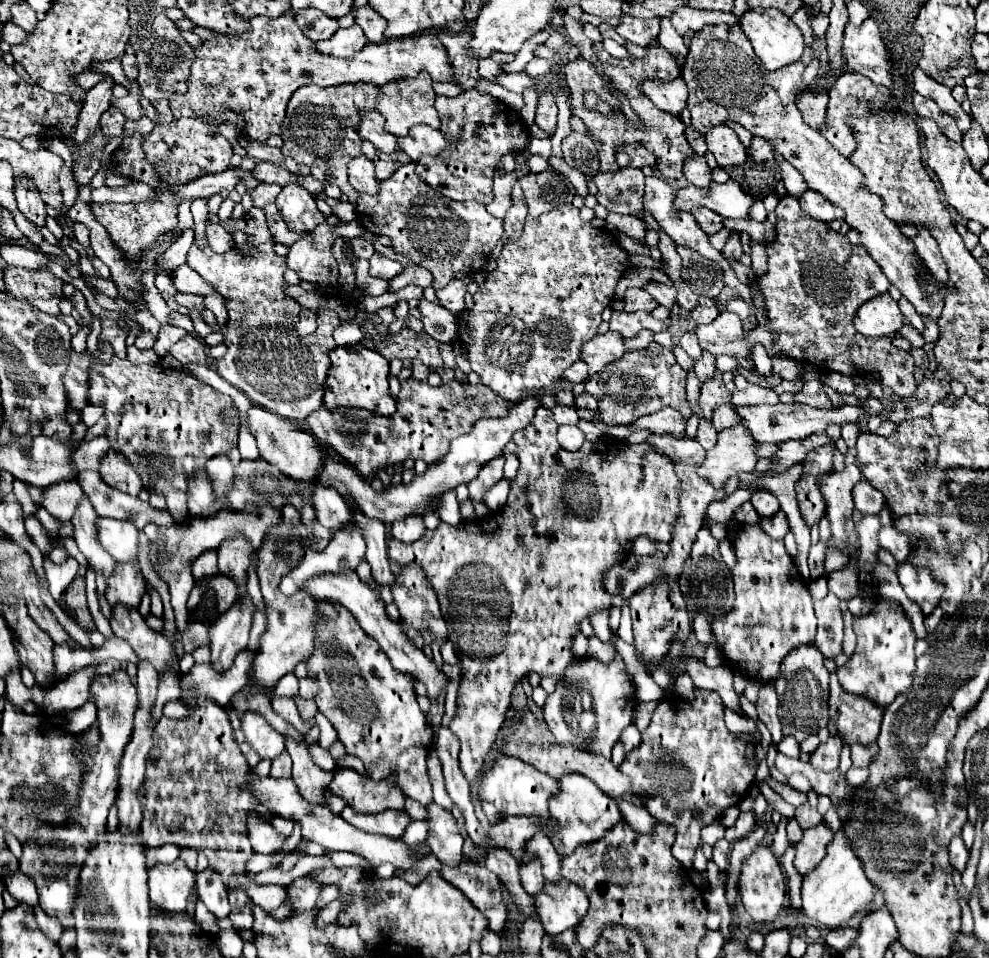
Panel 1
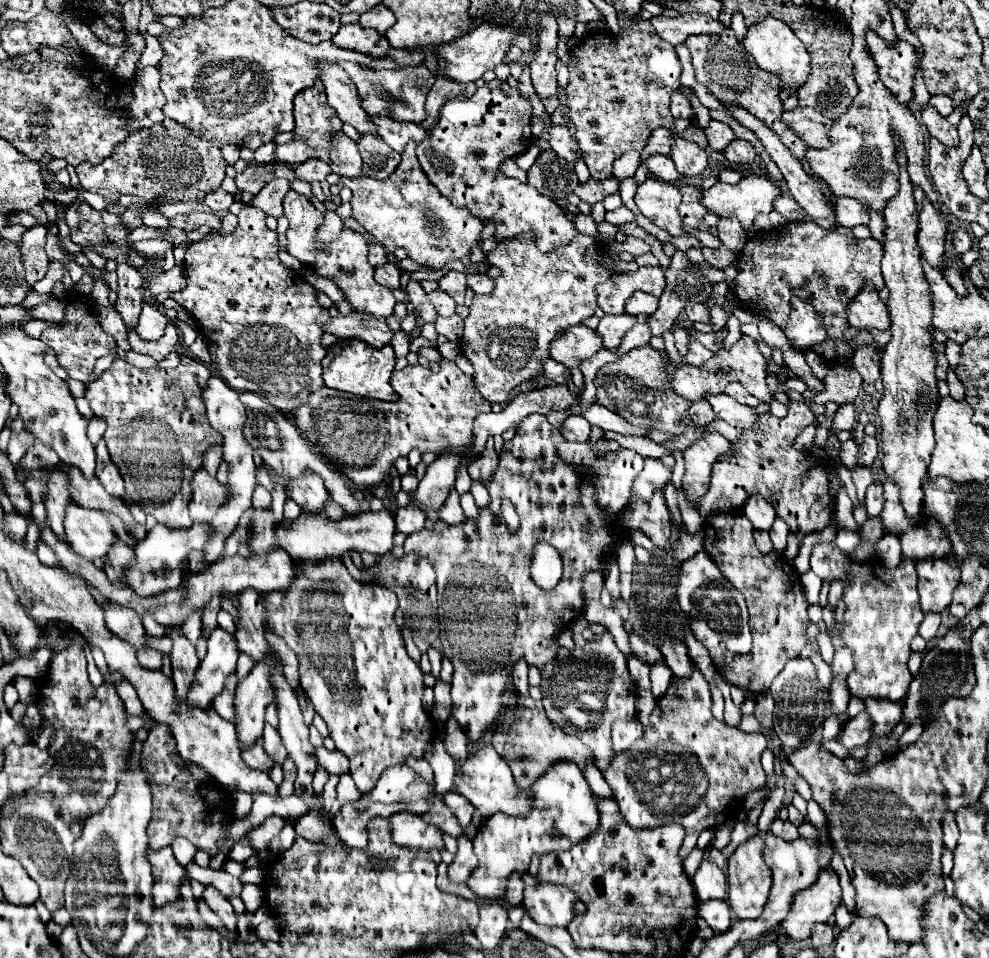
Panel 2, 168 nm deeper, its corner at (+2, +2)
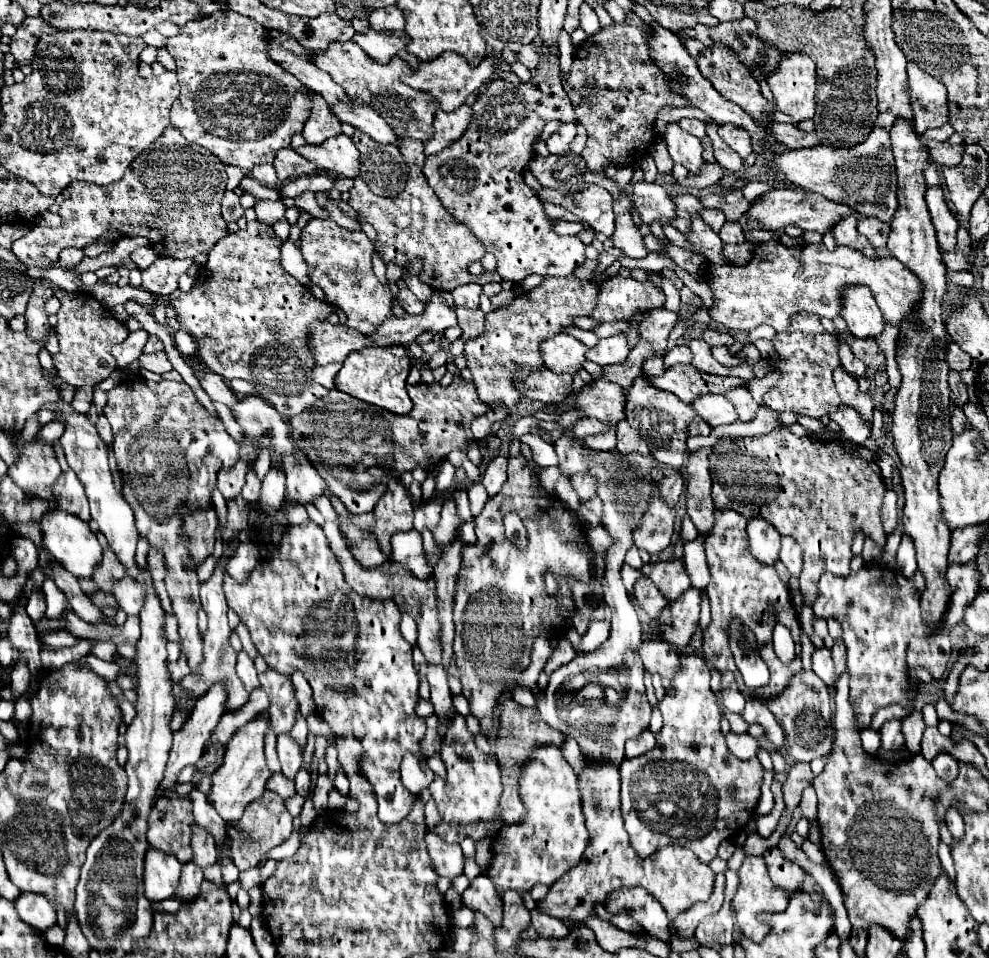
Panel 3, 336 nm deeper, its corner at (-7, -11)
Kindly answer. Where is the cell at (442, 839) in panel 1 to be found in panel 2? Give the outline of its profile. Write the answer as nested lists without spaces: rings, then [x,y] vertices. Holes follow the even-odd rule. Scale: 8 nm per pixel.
[[[461,836],[461,838],[457,838],[457,842],[459,842],[459,852],[455,854],[455,862],[449,866],[449,880],[455,884],[465,884],[479,862],[473,852],[471,840]]]

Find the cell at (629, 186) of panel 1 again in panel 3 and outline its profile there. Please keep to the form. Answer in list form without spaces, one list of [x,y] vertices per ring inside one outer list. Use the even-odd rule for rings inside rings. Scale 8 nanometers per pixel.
[[[590,185],[588,189],[576,193],[576,195],[560,195],[552,189],[542,189],[540,193],[542,201],[558,203],[572,211],[580,221],[586,221],[594,231],[602,231],[604,235],[614,233],[614,211],[612,211],[612,195],[598,187]]]

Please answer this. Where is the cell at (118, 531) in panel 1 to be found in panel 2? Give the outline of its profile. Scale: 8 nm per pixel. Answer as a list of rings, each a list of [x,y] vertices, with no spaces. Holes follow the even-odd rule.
[[[77,504],[65,508],[65,542],[77,556],[85,560],[101,558],[109,552],[115,540],[117,536],[105,514],[77,508]]]

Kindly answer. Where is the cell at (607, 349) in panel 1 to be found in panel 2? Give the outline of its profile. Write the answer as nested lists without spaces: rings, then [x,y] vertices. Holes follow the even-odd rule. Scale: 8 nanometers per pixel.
[[[585,324],[567,328],[559,338],[551,342],[549,356],[565,364],[565,368],[577,368],[581,360],[595,356],[601,350],[601,338],[595,334],[595,330],[587,328]]]

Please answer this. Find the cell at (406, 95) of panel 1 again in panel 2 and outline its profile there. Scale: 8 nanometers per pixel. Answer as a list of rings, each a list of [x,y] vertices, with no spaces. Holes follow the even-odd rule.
[[[345,62],[343,68],[353,80],[353,84],[357,86],[361,104],[369,115],[387,115],[399,122],[415,122],[415,124],[425,120],[427,116],[425,98],[431,86],[435,84],[435,76],[425,64],[391,68],[391,70],[369,70],[369,68],[363,68],[361,64]]]

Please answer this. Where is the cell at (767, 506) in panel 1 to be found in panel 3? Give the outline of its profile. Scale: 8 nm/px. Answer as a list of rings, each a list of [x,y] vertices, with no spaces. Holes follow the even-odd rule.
[[[752,517],[748,521],[748,537],[750,551],[758,561],[772,565],[778,559],[780,533],[774,529],[774,525],[764,521],[762,517]]]

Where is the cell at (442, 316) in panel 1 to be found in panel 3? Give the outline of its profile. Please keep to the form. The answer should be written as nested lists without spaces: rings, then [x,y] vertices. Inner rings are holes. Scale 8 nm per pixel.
[[[410,275],[410,277],[406,277],[404,281],[406,281],[408,289],[410,289],[424,305],[430,301],[430,297],[432,297],[432,287],[426,285],[426,283],[422,283],[422,281],[418,279],[418,275]]]

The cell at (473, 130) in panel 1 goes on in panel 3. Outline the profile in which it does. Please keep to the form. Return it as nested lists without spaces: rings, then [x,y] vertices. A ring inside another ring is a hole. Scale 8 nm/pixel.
[[[540,37],[534,39],[534,45],[540,49],[540,71],[520,87],[514,87],[504,79],[490,81],[488,89],[480,93],[474,103],[474,105],[482,105],[482,129],[480,123],[474,119],[474,123],[466,129],[466,133],[458,141],[454,141],[454,145],[448,145],[446,149],[442,149],[442,153],[436,153],[434,157],[426,157],[422,169],[428,179],[428,185],[434,189],[442,205],[458,221],[468,225],[468,229],[484,243],[486,251],[494,253],[498,261],[498,275],[512,283],[522,281],[532,273],[566,277],[586,261],[584,243],[580,241],[580,237],[558,235],[554,231],[554,219],[546,215],[544,205],[538,201],[534,191],[524,183],[524,167],[528,167],[534,155],[534,141],[542,133],[544,125],[552,119],[562,123],[576,121],[574,107],[570,105],[570,99],[562,89],[562,79],[558,71],[558,53],[556,51],[550,53],[542,45]]]

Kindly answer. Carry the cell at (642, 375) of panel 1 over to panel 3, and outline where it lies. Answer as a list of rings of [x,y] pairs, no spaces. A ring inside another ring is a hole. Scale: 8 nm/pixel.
[[[646,373],[634,379],[632,387],[626,389],[626,421],[644,437],[648,447],[652,449],[652,457],[658,461],[680,469],[686,459],[686,439],[688,439],[688,425],[696,417],[694,407],[682,403],[676,395],[666,393],[662,389],[654,389]]]

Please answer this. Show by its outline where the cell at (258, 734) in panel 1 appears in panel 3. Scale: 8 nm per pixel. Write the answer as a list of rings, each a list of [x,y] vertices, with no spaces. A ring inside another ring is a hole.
[[[288,733],[278,735],[278,757],[280,757],[282,773],[292,781],[302,765],[302,757],[300,757],[300,747],[292,741]]]

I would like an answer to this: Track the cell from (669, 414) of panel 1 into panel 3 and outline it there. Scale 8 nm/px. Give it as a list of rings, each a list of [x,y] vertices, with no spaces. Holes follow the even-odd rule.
[[[580,419],[576,425],[574,425],[574,435],[578,439],[584,439],[586,435],[596,435],[600,431],[606,431],[608,425],[602,423],[602,421],[594,421],[594,419]]]

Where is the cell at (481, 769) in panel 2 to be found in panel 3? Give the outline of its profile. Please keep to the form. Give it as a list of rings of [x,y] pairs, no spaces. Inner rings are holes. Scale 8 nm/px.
[[[454,715],[446,737],[442,739],[440,757],[444,765],[448,767],[446,781],[434,779],[428,787],[432,793],[432,799],[436,801],[436,807],[440,811],[442,821],[446,823],[498,823],[500,821],[500,793],[502,793],[502,781],[500,781],[500,767],[498,761],[492,755],[484,755],[476,749],[472,741],[472,733],[464,725],[462,715]]]

